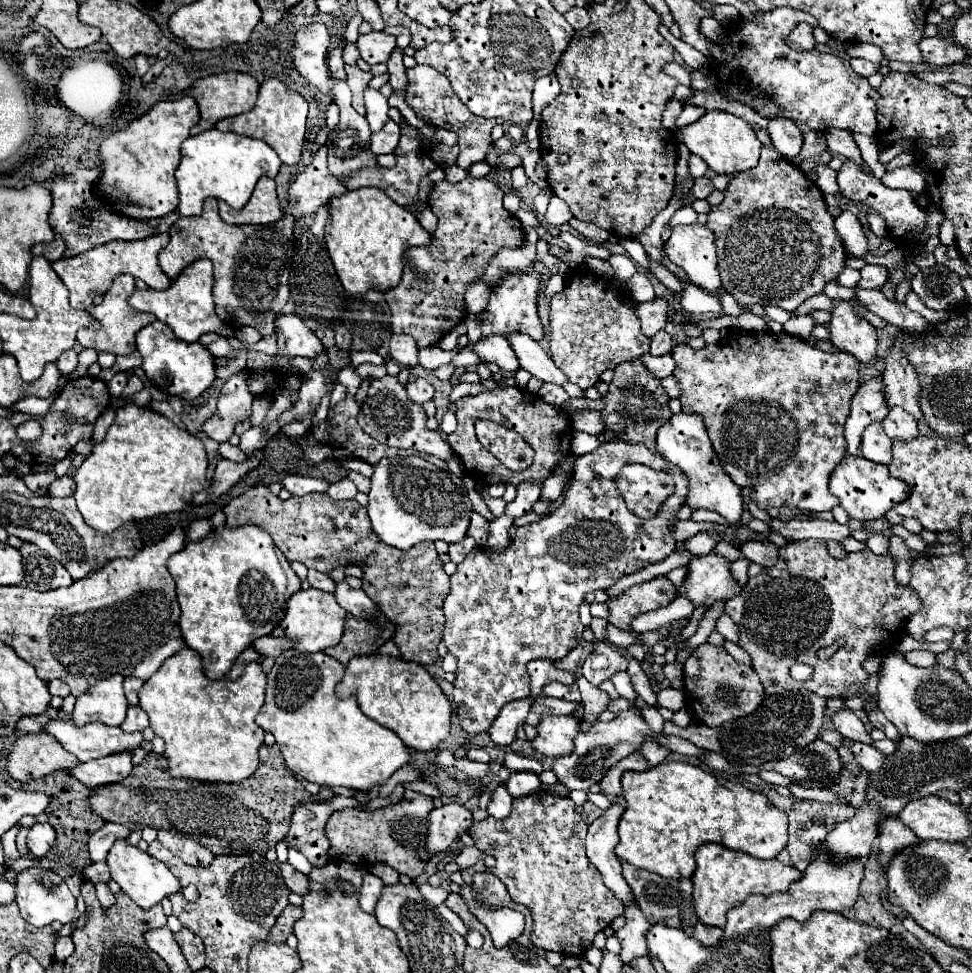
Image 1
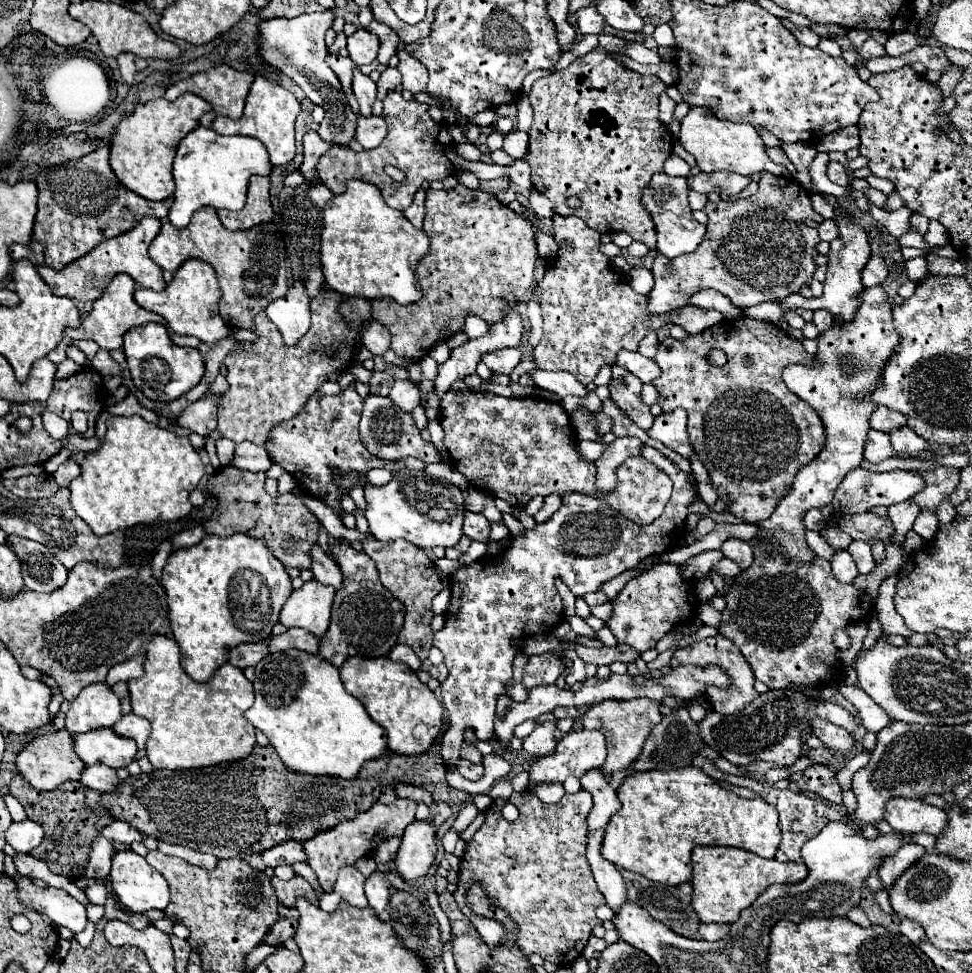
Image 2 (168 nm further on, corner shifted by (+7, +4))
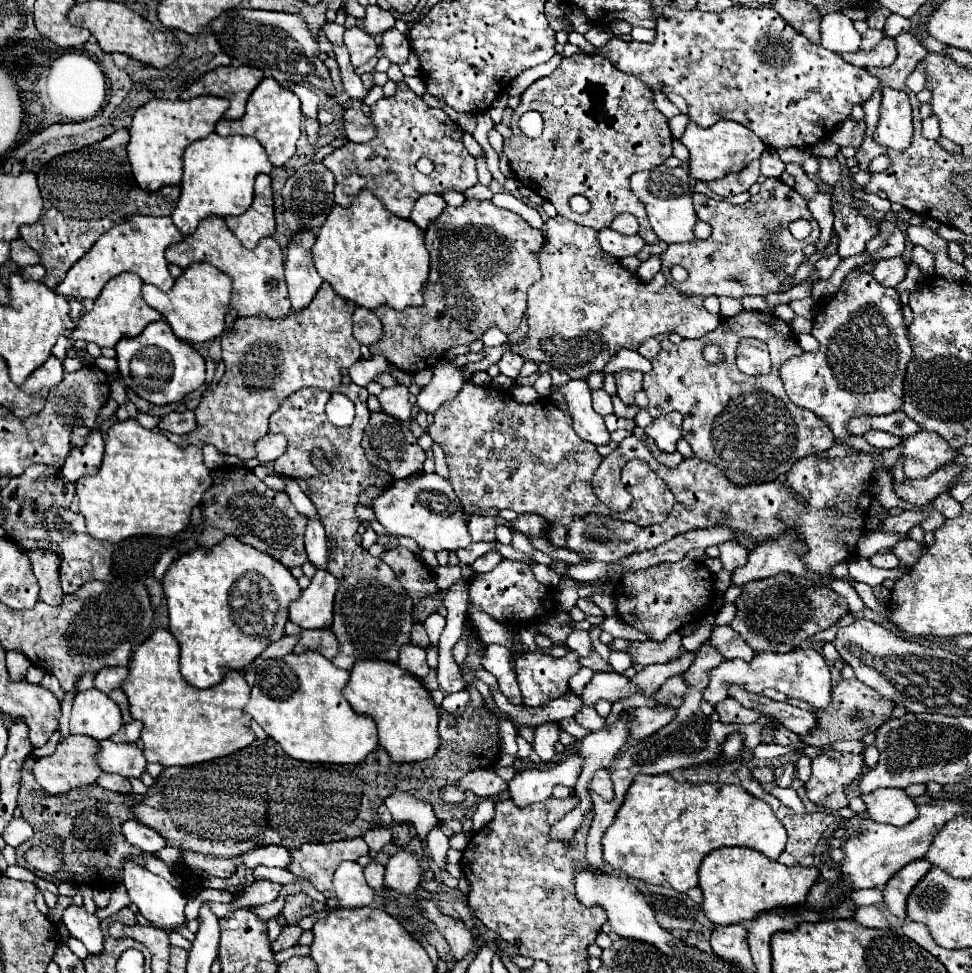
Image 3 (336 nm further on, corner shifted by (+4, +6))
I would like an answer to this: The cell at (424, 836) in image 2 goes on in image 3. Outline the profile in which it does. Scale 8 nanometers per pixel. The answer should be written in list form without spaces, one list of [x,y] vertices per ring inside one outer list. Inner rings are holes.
[[[400,851],[390,857],[384,875],[384,887],[394,893],[408,895],[418,889],[422,879],[422,861],[418,855],[410,851]]]

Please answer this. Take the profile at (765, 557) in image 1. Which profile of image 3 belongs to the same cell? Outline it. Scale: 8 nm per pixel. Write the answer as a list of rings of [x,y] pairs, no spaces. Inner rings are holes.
[[[724,541],[718,545],[720,549],[720,559],[724,563],[724,569],[734,571],[736,567],[746,565],[748,561],[748,551],[742,545],[736,545],[736,541]]]

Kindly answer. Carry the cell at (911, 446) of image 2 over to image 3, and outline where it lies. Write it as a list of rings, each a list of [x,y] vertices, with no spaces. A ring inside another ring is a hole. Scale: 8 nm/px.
[[[920,429],[904,443],[904,473],[908,479],[926,479],[936,469],[950,465],[956,459],[956,451],[938,435]]]

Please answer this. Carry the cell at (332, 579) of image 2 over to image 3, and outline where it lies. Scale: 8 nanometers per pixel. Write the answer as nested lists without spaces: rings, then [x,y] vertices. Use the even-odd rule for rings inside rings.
[[[318,517],[308,519],[306,525],[306,533],[304,533],[304,545],[306,545],[306,553],[308,553],[308,561],[314,563],[316,567],[326,567],[328,561],[328,545],[326,545],[326,533],[324,533],[324,525]]]

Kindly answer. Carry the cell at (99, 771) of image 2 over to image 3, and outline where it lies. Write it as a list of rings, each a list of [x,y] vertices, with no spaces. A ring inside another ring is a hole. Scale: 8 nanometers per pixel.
[[[104,773],[104,775],[100,777],[100,781],[96,781],[96,783],[98,783],[100,787],[108,789],[108,791],[114,791],[114,793],[124,793],[124,795],[132,793],[130,781],[124,779],[124,777],[116,777],[116,775],[108,775],[108,773]]]

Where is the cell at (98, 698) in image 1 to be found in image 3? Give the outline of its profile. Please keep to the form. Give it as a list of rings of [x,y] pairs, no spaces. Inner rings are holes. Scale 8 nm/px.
[[[96,689],[80,691],[74,697],[70,733],[88,735],[96,741],[110,739],[122,727],[122,715],[116,703],[106,693]]]

